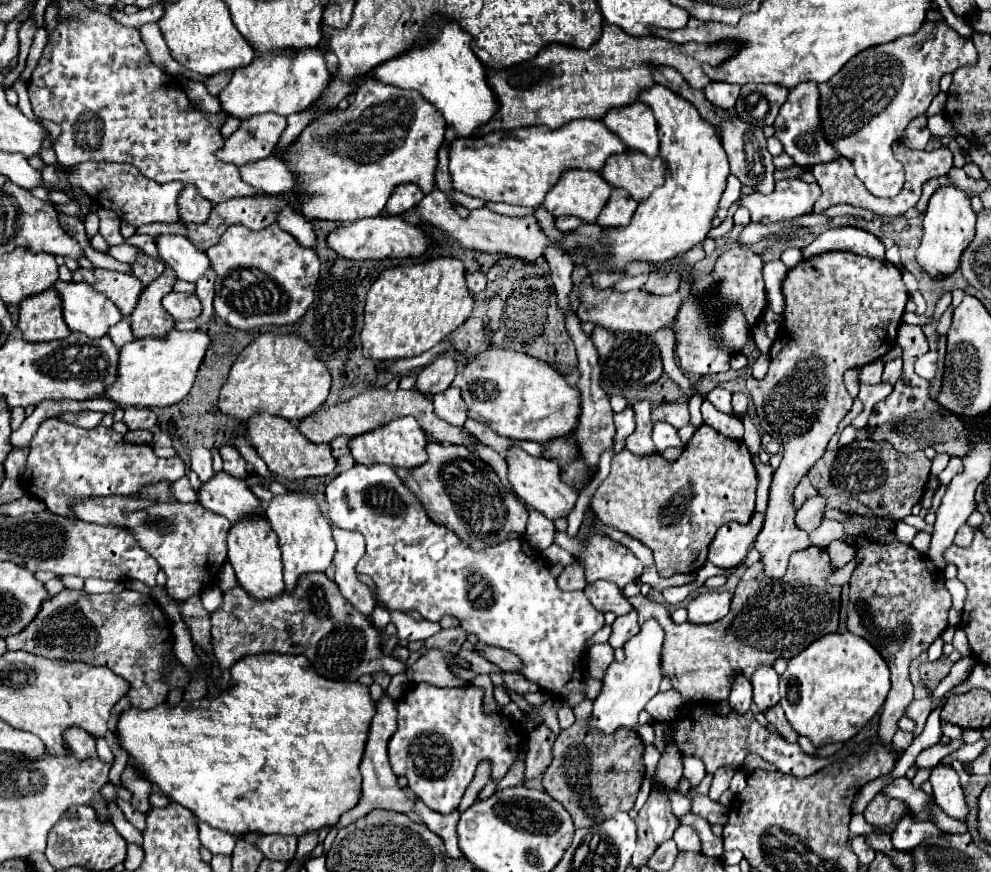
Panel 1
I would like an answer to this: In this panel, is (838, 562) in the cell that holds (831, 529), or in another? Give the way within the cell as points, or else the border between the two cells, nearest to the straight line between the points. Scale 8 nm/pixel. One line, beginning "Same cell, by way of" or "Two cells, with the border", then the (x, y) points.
Two cells, with the border (827, 549), (827, 546), (829, 546), (829, 544), (831, 544), (831, 542), (834, 542), (835, 540), (840, 540), (846, 542), (847, 544), (851, 544)

